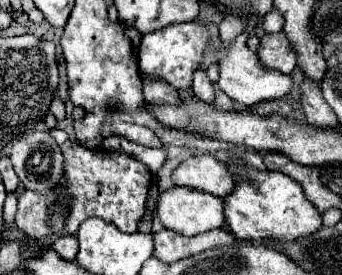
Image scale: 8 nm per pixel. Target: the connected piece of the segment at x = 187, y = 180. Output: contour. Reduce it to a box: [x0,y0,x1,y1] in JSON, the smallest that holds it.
[172,153,234,197]

